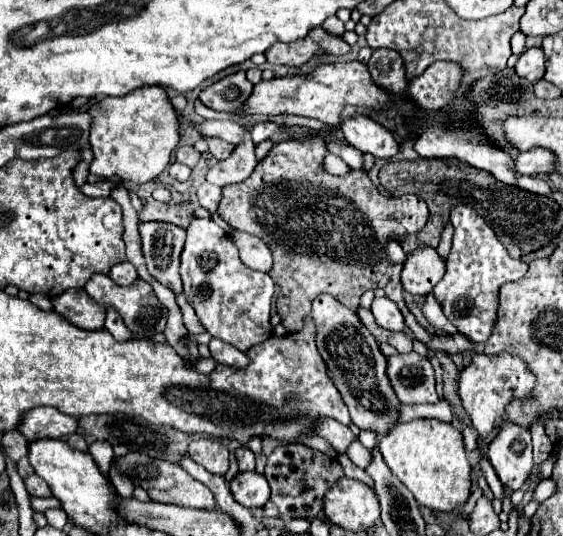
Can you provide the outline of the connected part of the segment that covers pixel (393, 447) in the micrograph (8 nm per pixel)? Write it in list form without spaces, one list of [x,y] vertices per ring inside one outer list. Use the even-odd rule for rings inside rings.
[[[435,419],[399,423],[389,431],[389,435],[383,435],[379,441],[379,453],[383,455],[391,473],[413,493],[421,507],[453,513],[467,503],[473,487],[473,467],[467,461],[463,435],[457,427],[439,423]]]

